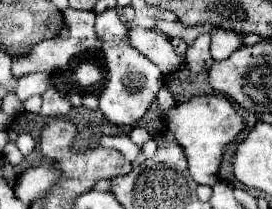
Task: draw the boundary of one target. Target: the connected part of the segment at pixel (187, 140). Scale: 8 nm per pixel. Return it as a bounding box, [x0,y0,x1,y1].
[168,96,244,186]

